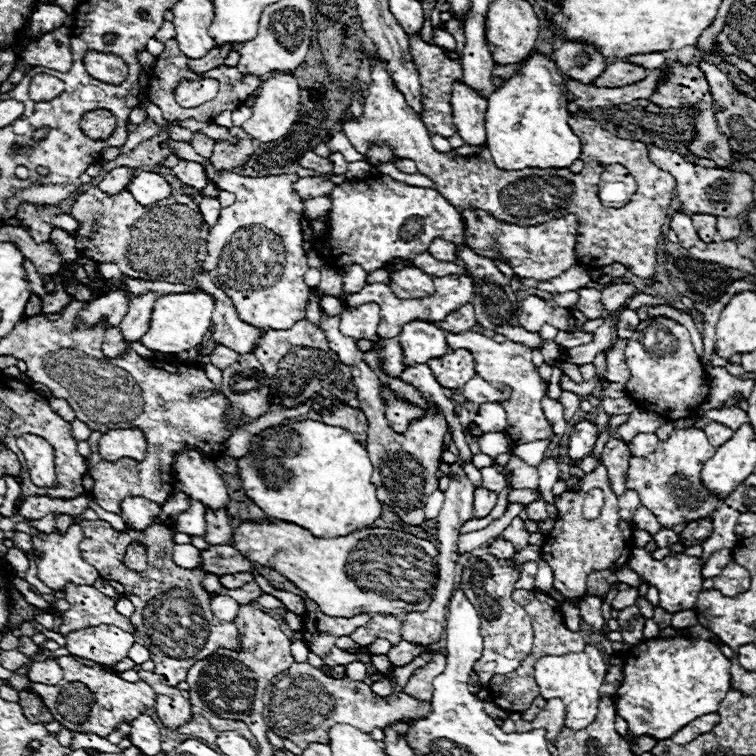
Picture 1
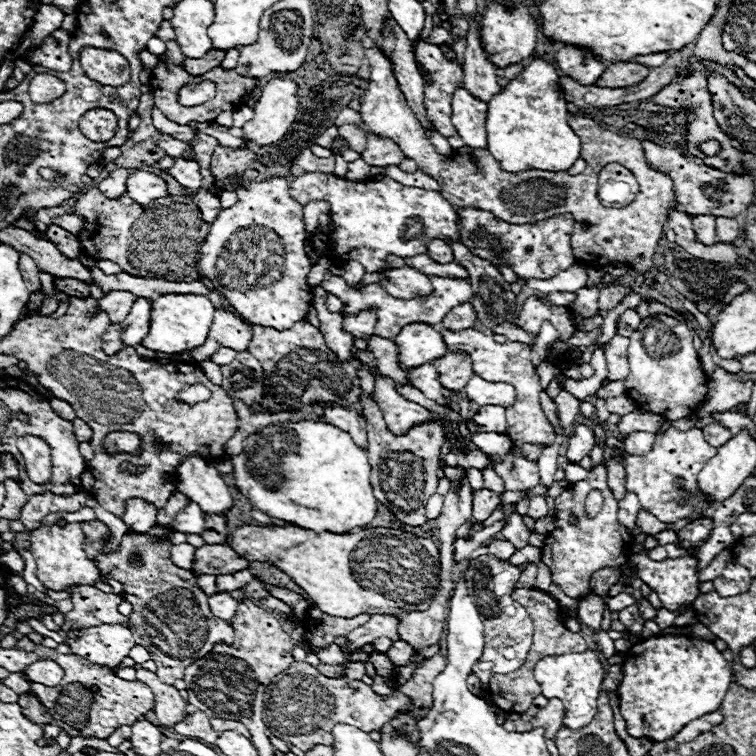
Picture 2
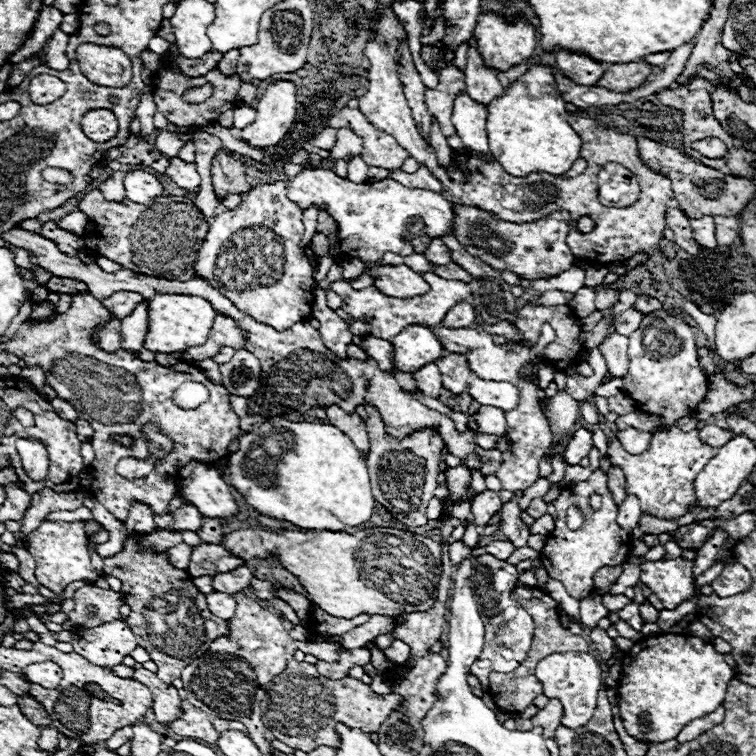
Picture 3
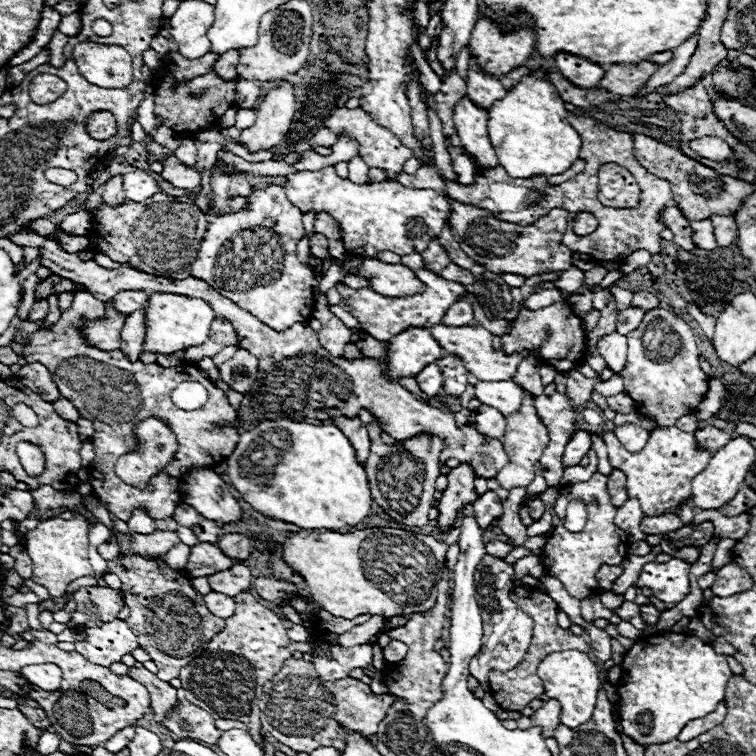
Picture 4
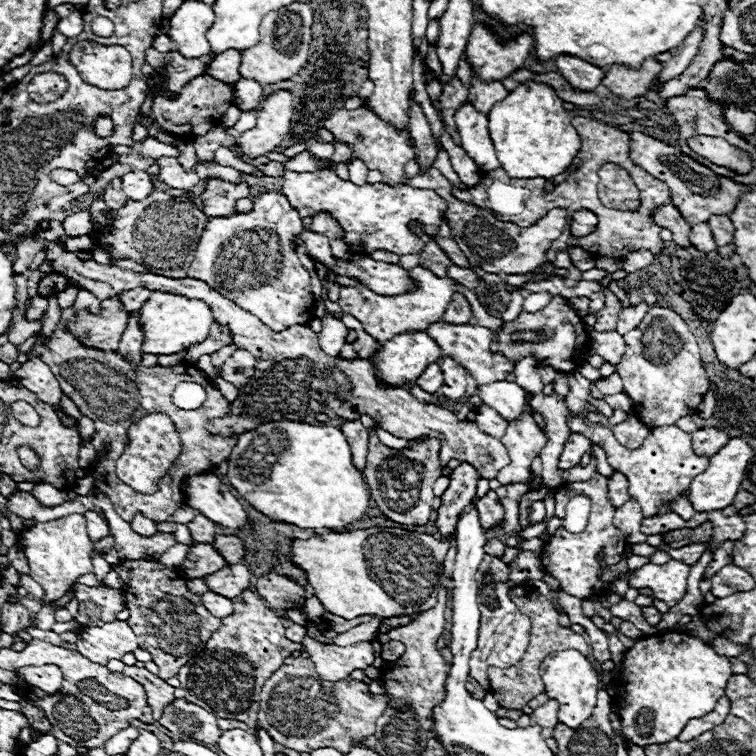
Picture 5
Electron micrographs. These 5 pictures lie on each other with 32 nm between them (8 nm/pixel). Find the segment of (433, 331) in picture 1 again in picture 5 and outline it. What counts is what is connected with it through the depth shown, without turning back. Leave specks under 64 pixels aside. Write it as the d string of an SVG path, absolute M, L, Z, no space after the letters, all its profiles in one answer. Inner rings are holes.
M410 332L410 334L400 334L388 342L380 342L378 352L372 354L368 360L374 362L374 370L376 370L376 378L386 384L386 386L406 386L406 382L416 382L418 376L438 358L442 358L442 350L440 346L426 334L426 332Z

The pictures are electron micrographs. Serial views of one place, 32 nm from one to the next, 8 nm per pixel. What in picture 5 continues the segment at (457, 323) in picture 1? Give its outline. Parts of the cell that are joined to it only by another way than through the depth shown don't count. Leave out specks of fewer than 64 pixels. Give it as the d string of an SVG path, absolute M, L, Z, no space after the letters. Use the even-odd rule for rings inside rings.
M454 294L452 296L452 302L448 304L446 312L444 312L444 318L448 324L464 324L468 322L472 316L472 310L470 310L470 304L466 302L466 298L462 294Z

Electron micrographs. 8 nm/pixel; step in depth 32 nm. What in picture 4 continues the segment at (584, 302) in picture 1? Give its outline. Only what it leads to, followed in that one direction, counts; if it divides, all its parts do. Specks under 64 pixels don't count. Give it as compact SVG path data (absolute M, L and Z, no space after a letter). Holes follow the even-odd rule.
M582 294L582 296L572 296L570 300L568 300L568 304L572 306L572 310L580 316L580 318L584 318L590 310L592 310L592 294Z

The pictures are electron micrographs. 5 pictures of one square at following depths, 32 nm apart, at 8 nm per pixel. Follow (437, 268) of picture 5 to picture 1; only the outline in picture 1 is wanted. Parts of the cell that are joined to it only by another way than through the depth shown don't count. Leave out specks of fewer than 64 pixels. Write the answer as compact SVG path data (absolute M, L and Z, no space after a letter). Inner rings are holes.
M436 238L436 240L432 240L432 244L428 246L428 252L430 252L434 258L440 258L442 262L456 260L454 244L452 244L452 242L446 242L444 238Z

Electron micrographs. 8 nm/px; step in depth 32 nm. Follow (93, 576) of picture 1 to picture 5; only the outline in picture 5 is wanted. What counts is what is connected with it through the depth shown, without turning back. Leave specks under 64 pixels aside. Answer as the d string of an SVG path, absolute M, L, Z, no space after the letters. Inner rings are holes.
M72 514L72 516L66 516L66 518L60 518L60 520L54 520L54 522L42 522L42 524L36 524L32 528L26 528L26 530L18 532L18 544L16 546L26 554L26 560L28 560L28 566L30 566L30 576L44 588L44 596L38 598L42 608L36 614L36 624L42 630L50 630L52 624L56 622L52 604L60 596L64 596L82 574L94 572L92 552L102 554L104 550L114 548L116 542L114 542L112 536L106 536L98 542L92 542L90 536L88 536L88 530L86 530L84 516L82 514Z

